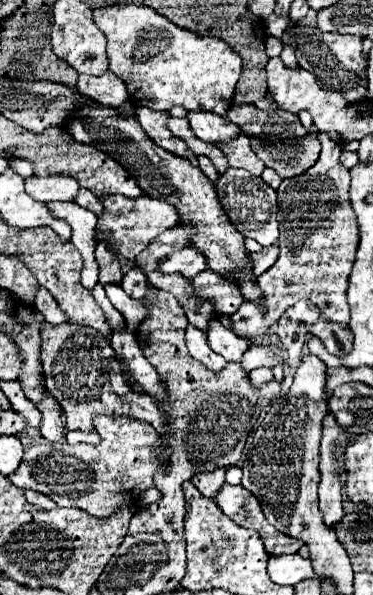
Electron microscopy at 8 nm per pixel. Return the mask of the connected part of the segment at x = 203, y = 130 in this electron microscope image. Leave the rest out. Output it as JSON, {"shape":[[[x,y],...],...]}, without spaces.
{"shape":[[[189,111],[187,113],[189,127],[195,133],[197,139],[207,141],[207,143],[225,143],[231,141],[233,137],[239,137],[241,131],[237,125],[233,125],[229,119],[215,115],[215,113],[205,113],[205,111]]]}

